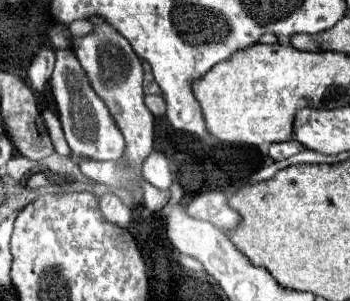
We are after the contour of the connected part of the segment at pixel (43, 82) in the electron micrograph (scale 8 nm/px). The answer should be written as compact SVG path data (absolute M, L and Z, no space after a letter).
M39 50L39 54L35 56L35 60L31 62L29 72L27 72L31 88L35 92L43 94L43 90L51 78L53 66L55 66L55 52L53 50Z

